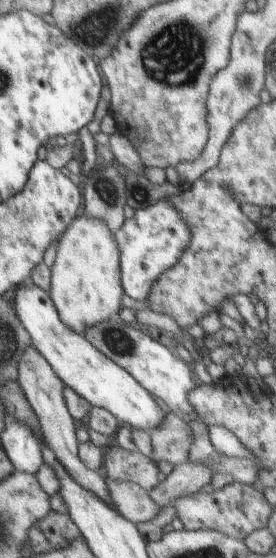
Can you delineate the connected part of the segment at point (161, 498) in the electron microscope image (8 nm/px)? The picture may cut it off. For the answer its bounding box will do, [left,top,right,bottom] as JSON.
[148,462,212,509]

